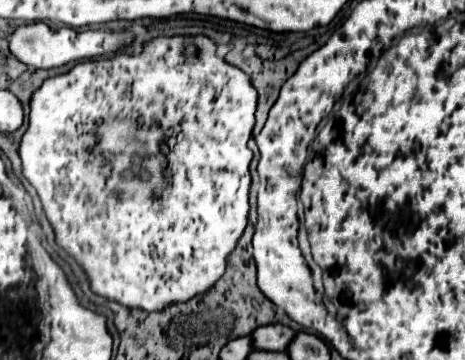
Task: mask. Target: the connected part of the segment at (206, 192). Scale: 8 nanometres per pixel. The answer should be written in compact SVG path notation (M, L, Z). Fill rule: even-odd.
M204 35L170 38L158 36L148 40L140 54L120 52L114 58L102 62L86 60L82 64L76 64L70 72L52 76L42 82L42 86L30 98L30 124L18 148L22 158L22 174L38 192L46 218L54 228L56 244L78 262L78 266L88 276L90 290L96 296L120 302L124 308L160 312L170 304L188 302L192 300L192 296L208 292L212 284L222 278L228 256L234 252L248 224L248 194L252 182L248 170L252 162L252 150L248 148L248 140L256 122L256 106L258 92L256 88L252 88L248 76L240 72L240 68L216 56L216 44ZM184 52L190 58L194 58L196 54L198 56L194 60L186 60ZM134 110L140 114L140 118L144 118L146 124L160 124L168 131L168 136L162 128L144 128L140 125L133 128L131 137L140 137L140 145L132 154L130 168L122 170L121 177L124 180L115 191L117 200L114 200L114 196L110 196L110 190L106 192L104 172L100 170L100 166L94 166L96 158L90 158L86 150L94 144L90 132L94 130L94 124L98 120L106 118L108 114L128 118ZM165 145L164 153L168 158L167 167L171 179L167 173L161 185L153 190L155 196L162 192L160 197L151 199L152 206L150 204L144 210L142 207L146 205L146 197L141 197L141 190L138 190L144 180L136 177L136 174L138 170L145 169L159 175L166 158L158 150ZM100 186L106 196L96 192L100 190Z

